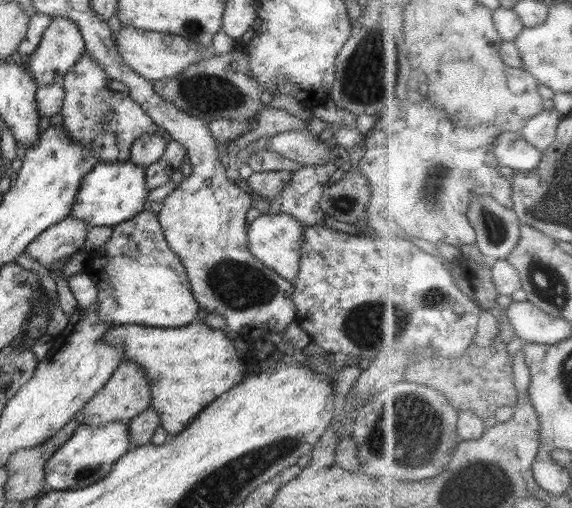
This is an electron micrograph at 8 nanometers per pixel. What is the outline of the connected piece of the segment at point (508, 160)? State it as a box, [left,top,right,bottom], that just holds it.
[496,131,545,171]

